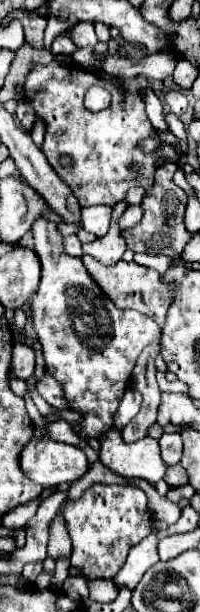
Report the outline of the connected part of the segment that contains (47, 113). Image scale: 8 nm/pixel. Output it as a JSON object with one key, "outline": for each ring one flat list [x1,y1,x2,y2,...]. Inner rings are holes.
{"outline":[[52,61,50,65,38,65,30,71,26,81,26,97,28,85,36,85,32,93,32,105,36,109,36,115,46,121,46,137,42,143,44,155,58,177,72,189,80,207,100,203,114,205,122,201,128,187,134,185,150,189,156,171,156,159,164,157,166,163,174,163,178,159,174,147,168,143,164,143,164,147,152,155,146,155,136,147,138,141,146,137,156,137,138,93,108,85,88,69,78,69,74,65,64,65,56,61],[90,85,106,85,106,89,110,89,112,103,108,109,92,113,84,107,84,93],[60,155,68,155,72,163,62,165],[132,165,136,165,138,171,134,171]]}

